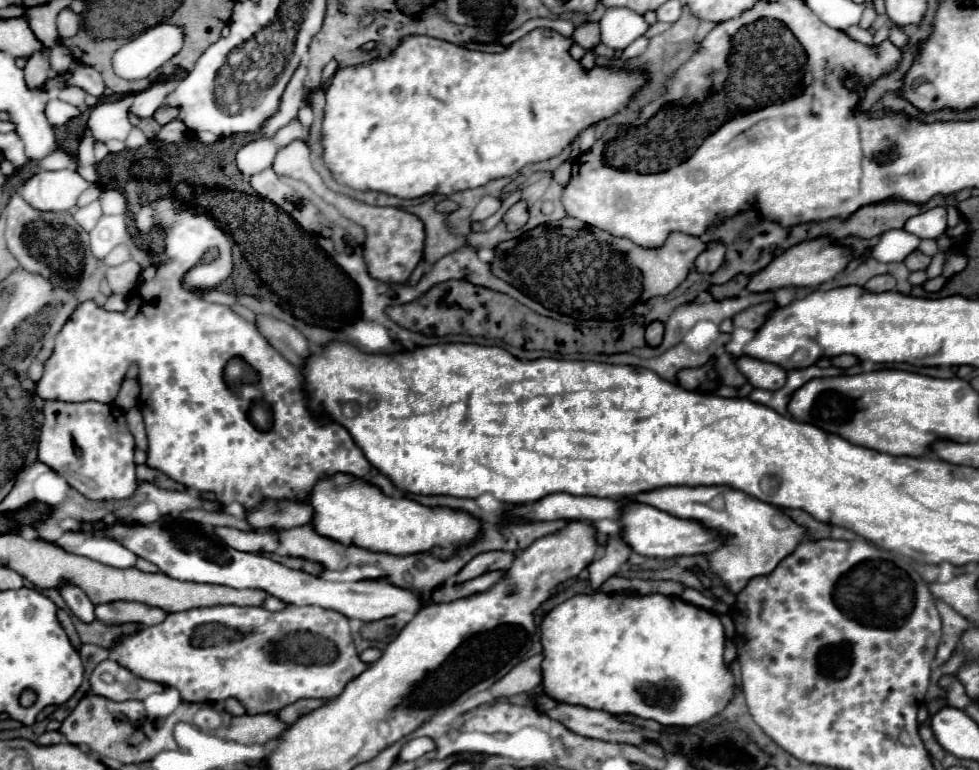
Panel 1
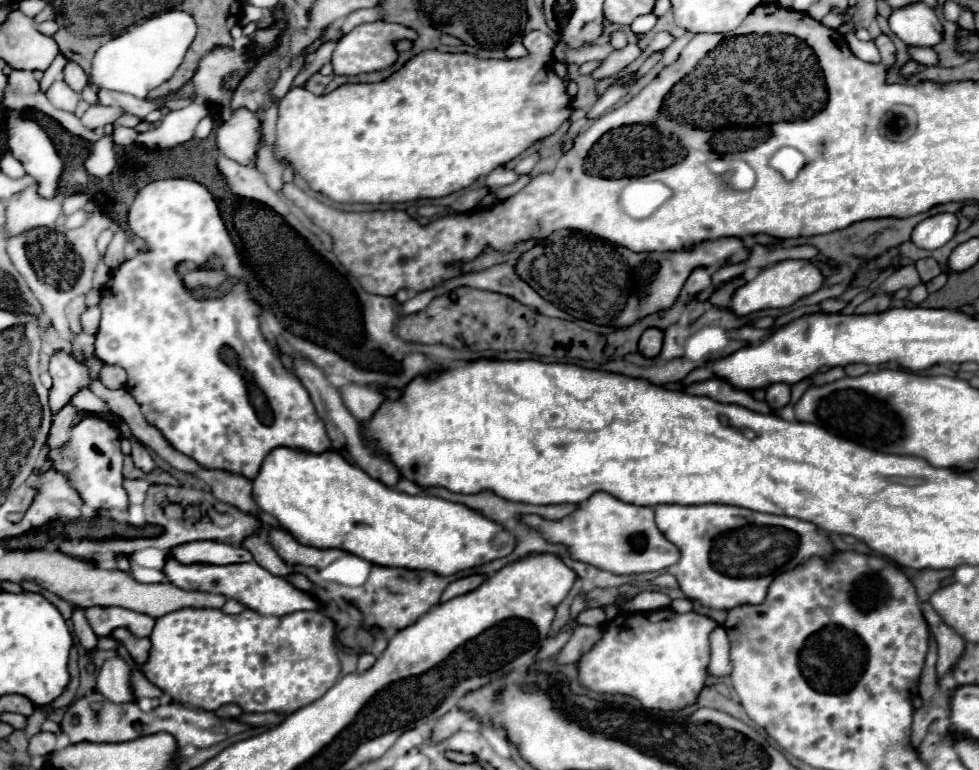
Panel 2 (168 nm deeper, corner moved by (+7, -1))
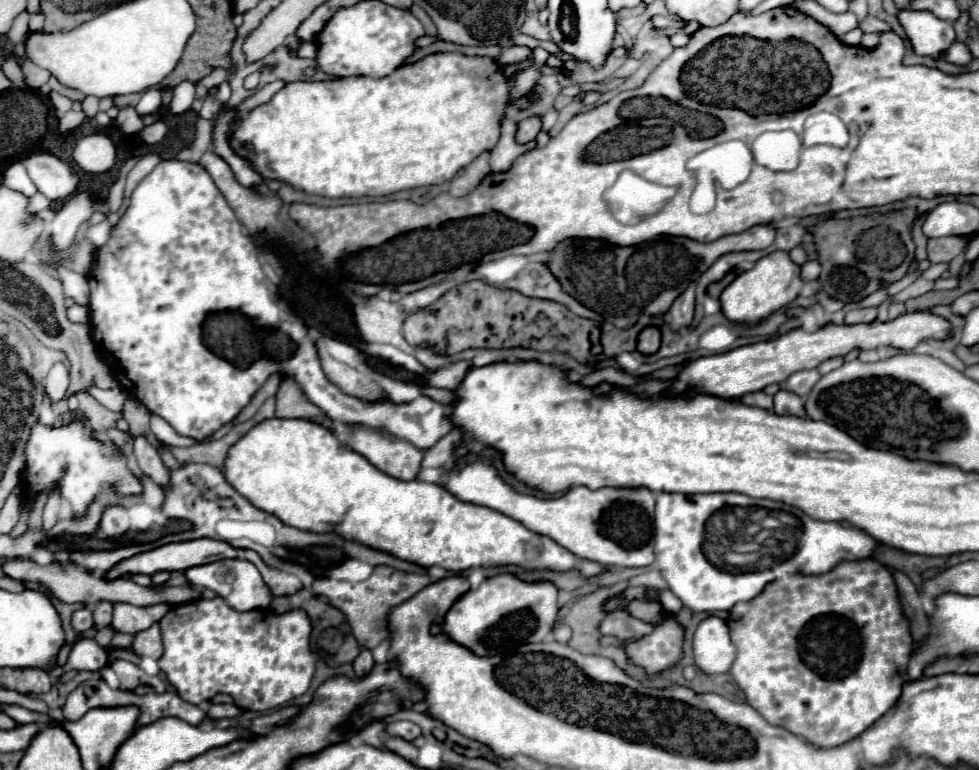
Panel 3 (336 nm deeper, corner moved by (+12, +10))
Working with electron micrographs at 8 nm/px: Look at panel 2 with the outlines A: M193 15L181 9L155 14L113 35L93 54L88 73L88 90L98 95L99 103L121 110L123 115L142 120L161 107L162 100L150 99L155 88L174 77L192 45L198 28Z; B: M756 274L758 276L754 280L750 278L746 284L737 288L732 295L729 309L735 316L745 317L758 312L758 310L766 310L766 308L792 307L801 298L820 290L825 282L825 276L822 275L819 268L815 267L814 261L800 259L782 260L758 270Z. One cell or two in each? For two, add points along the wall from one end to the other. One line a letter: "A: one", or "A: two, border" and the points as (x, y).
A: two, border (97, 93), (102, 88), (130, 93), (138, 98), (149, 98)
B: one

